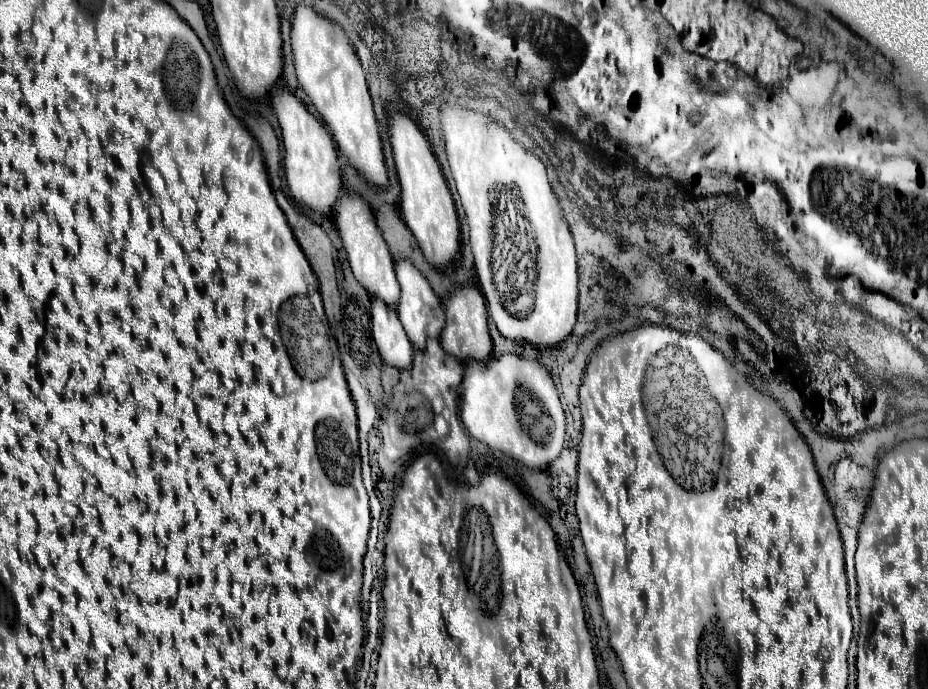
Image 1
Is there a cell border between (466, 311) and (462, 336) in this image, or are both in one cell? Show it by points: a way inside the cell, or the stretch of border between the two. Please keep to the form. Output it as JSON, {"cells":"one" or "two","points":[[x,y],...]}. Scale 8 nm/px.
{"cells":"one","points":[[464,324]]}

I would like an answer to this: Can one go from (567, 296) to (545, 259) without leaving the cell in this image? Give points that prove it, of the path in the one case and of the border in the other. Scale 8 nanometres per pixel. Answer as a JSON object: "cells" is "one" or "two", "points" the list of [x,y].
{"cells":"one","points":[[554,277]]}

